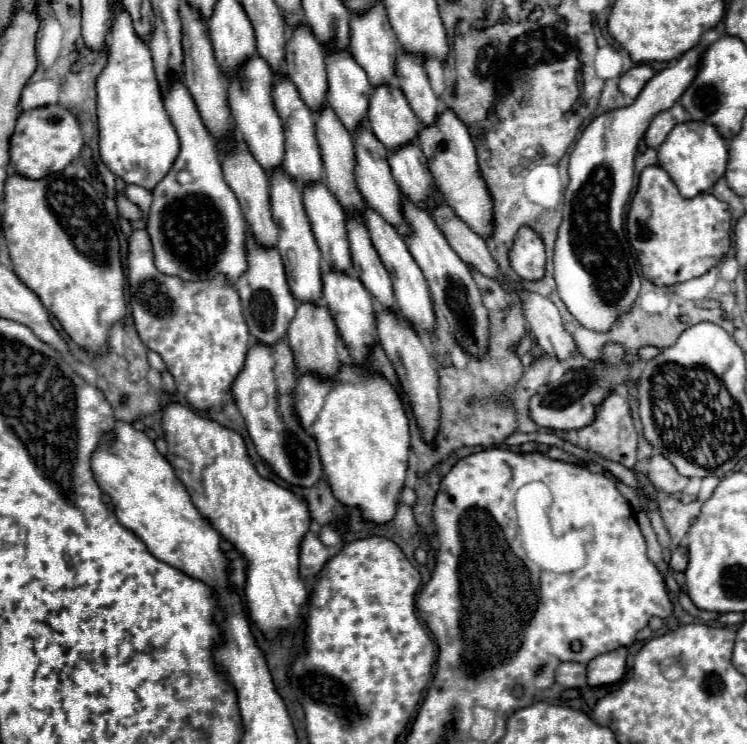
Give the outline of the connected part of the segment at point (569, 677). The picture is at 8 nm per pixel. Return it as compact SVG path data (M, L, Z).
M563 662L555 670L555 682L565 688L581 688L587 684L587 674L583 664L575 662Z

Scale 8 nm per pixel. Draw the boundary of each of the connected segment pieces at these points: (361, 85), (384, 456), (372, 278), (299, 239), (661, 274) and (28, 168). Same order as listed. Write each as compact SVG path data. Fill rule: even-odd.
M327 52L327 78L329 78L329 92L327 92L327 102L331 110L337 114L341 124L355 134L357 128L367 120L367 108L369 108L369 98L373 94L371 82L367 80L367 74L359 64L355 64L353 56L349 52Z
M343 366L333 380L319 380L313 374L303 374L293 390L293 414L303 430L315 438L321 464L333 496L345 504L359 508L361 518L373 524L387 524L395 518L399 494L405 486L409 466L409 420L405 416L401 398L383 376L361 376L357 368Z
M349 216L347 230L349 230L349 246L351 246L351 256L353 256L351 274L363 282L363 286L377 298L381 308L395 310L391 276L385 270L377 250L371 244L363 218Z
M277 168L275 174L269 178L269 186L271 186L271 212L275 224L279 226L277 250L285 266L289 290L297 302L319 304L323 298L323 260L319 246L313 238L309 218L303 208L303 192L297 190L295 182L281 168Z
M649 166L641 172L625 224L643 276L655 286L673 286L703 276L723 260L731 246L729 206L709 192L691 200L683 198L661 166Z
M45 106L25 110L17 118L15 132L9 138L9 164L15 174L31 180L39 180L47 174L65 170L83 148L83 134L77 118L65 106Z

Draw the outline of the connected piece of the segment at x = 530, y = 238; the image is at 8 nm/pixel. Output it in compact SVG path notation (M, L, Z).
M525 226L519 230L509 258L511 258L511 266L523 280L543 278L545 272L543 240L531 228Z

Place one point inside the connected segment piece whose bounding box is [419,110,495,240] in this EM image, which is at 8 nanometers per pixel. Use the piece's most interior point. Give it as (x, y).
(448, 147)

